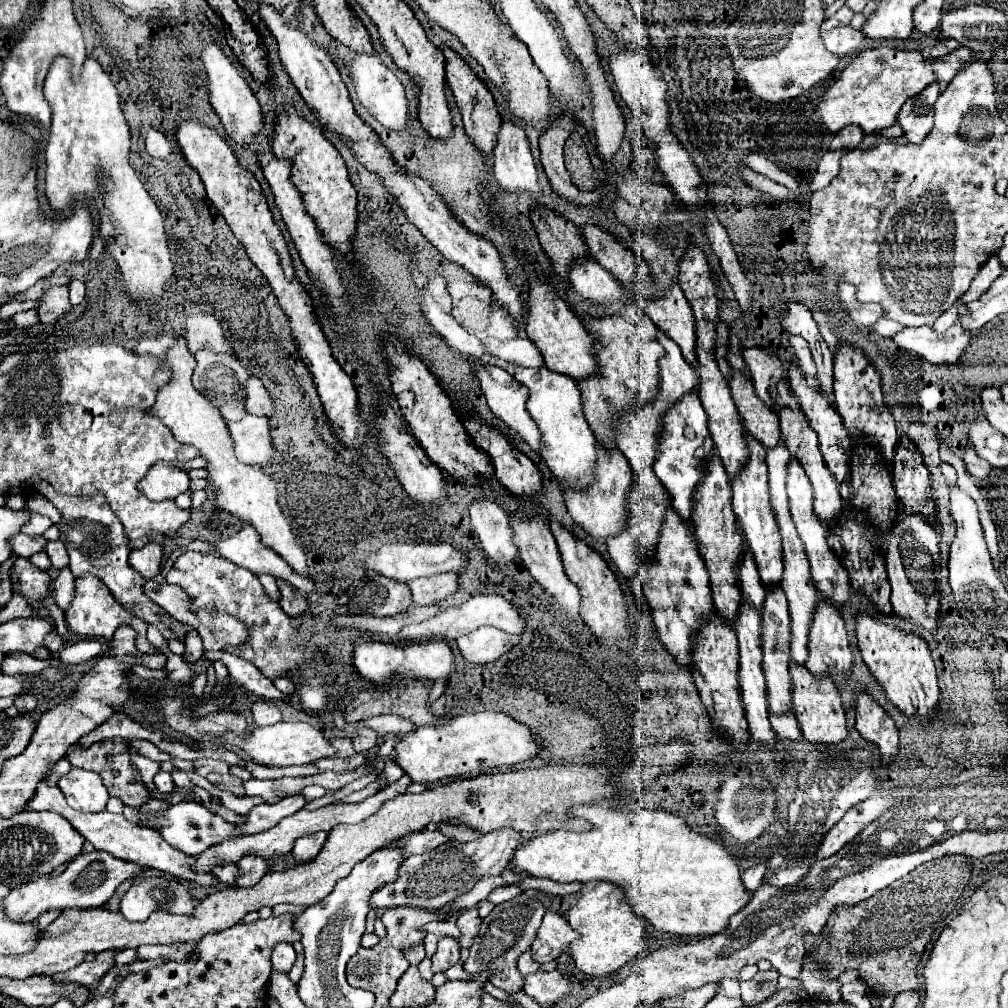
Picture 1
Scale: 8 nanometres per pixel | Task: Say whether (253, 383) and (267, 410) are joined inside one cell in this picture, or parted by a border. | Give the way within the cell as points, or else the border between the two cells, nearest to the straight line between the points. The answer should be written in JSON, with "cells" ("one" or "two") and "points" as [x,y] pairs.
{"cells":"one","points":[[261,397]]}

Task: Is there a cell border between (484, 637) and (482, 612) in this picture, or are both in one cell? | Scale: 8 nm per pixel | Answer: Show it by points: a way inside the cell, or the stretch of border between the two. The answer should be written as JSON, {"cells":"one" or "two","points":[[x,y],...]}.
{"cells":"two","points":[[455,640],[459,636],[470,634],[482,627],[495,627],[503,632],[507,632],[507,634],[520,635]]}

